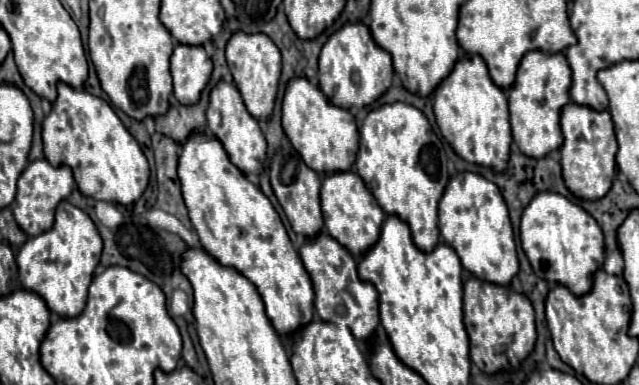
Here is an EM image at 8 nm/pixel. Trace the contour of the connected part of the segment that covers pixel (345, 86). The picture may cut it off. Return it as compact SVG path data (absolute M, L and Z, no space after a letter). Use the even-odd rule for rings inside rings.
M345 23L335 31L321 49L319 55L319 87L329 97L333 105L351 109L365 107L373 103L381 93L385 93L393 79L391 55L381 49L369 27L363 23Z

